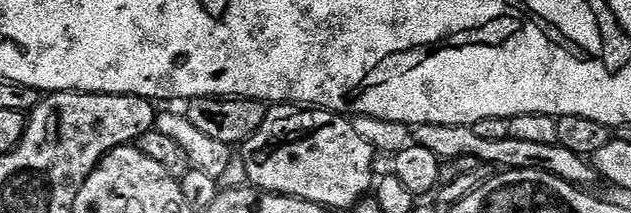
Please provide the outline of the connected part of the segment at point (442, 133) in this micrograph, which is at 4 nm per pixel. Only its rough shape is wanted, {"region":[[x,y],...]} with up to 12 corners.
{"region":[[425,124],[414,145],[441,160],[477,156],[540,170],[580,188],[600,181],[584,155],[559,144],[485,140],[470,126]]}

